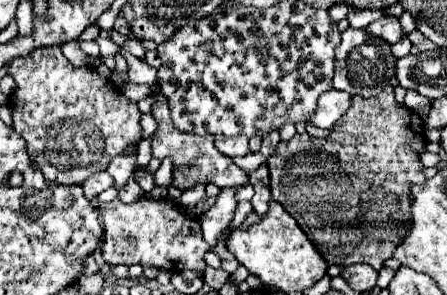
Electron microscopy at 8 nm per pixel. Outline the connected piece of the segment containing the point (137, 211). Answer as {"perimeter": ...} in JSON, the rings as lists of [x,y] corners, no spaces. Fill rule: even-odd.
{"perimeter":[[[142,197],[134,203],[122,203],[120,199],[114,199],[110,203],[100,203],[98,211],[100,211],[102,225],[104,225],[102,257],[104,257],[106,263],[110,263],[110,265],[138,263],[142,267],[156,267],[156,269],[164,269],[164,271],[170,271],[170,273],[190,269],[190,271],[196,271],[196,273],[202,275],[206,271],[204,255],[208,251],[212,251],[220,257],[222,269],[226,273],[236,271],[238,261],[234,259],[234,255],[230,255],[226,241],[230,237],[230,231],[234,227],[238,227],[252,213],[252,205],[250,203],[238,203],[230,227],[218,237],[218,243],[214,247],[206,245],[206,241],[202,239],[202,229],[200,229],[198,219],[186,215],[186,211],[180,205],[176,205],[172,199]]]}

